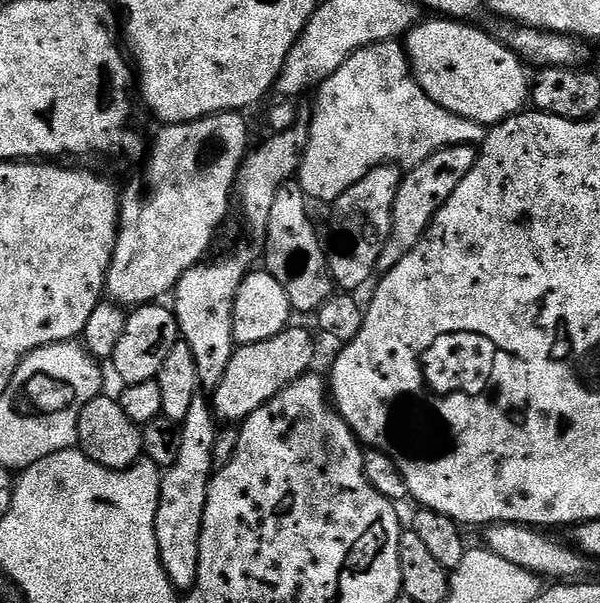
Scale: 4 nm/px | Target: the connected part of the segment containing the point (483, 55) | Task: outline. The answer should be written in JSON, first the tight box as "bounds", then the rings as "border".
{"bounds":[404,16,531,128],"border":[[[445,16],[431,17],[431,22],[419,21],[410,27],[404,38],[404,49],[410,59],[410,70],[418,81],[418,87],[440,108],[455,114],[457,118],[466,118],[469,122],[493,128],[514,114],[527,109],[530,96],[531,79],[526,78],[527,67],[517,54],[510,51],[504,41],[497,42],[490,34],[477,30],[474,24],[462,20],[451,20]]]}

